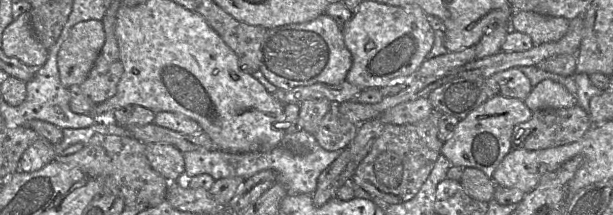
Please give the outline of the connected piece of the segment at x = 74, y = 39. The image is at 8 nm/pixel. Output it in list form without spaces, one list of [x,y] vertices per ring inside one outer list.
[[[86,20],[75,24],[60,47],[57,64],[61,84],[67,88],[78,87],[90,73],[105,43],[105,31],[100,20]]]

